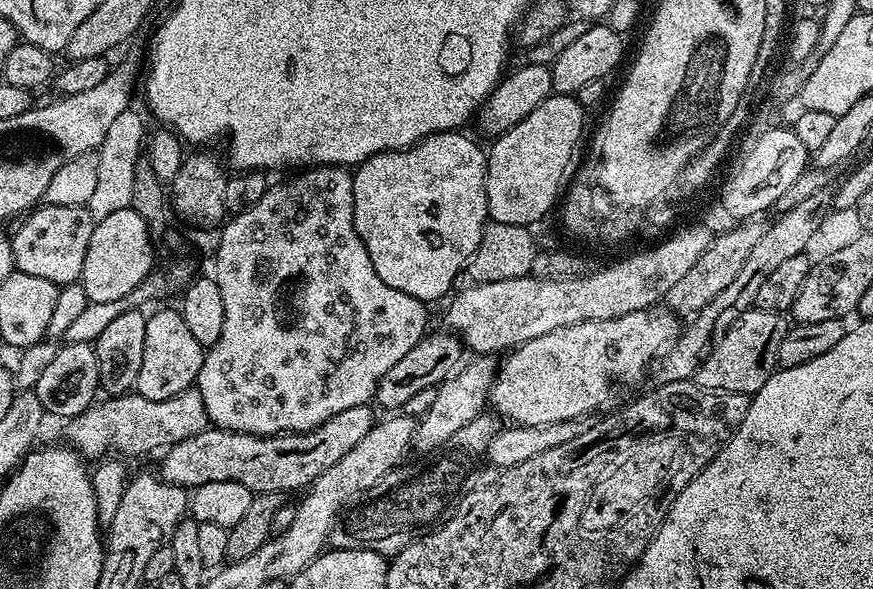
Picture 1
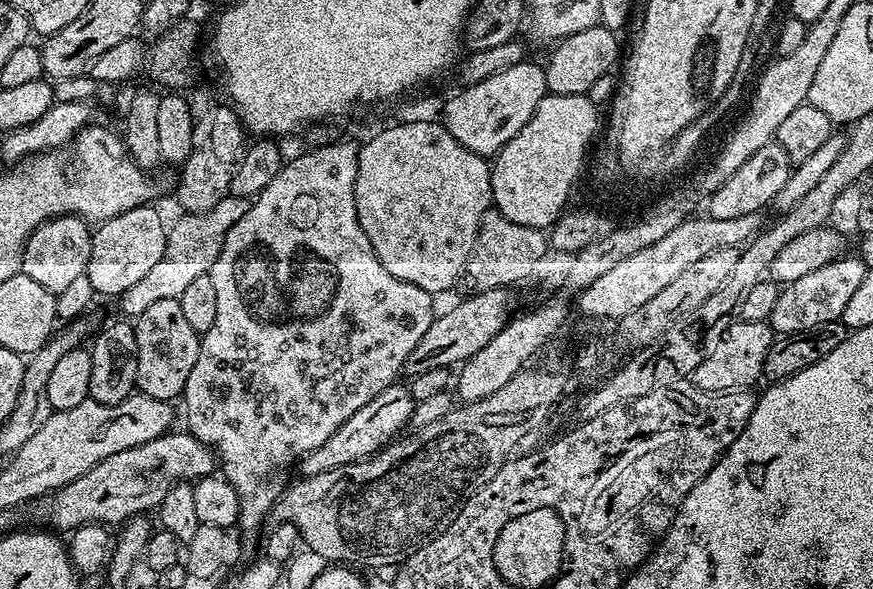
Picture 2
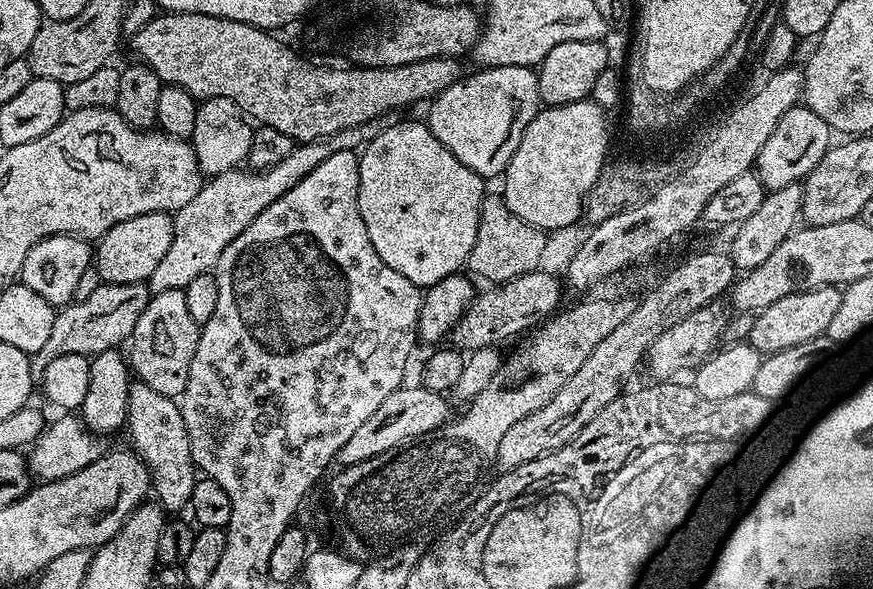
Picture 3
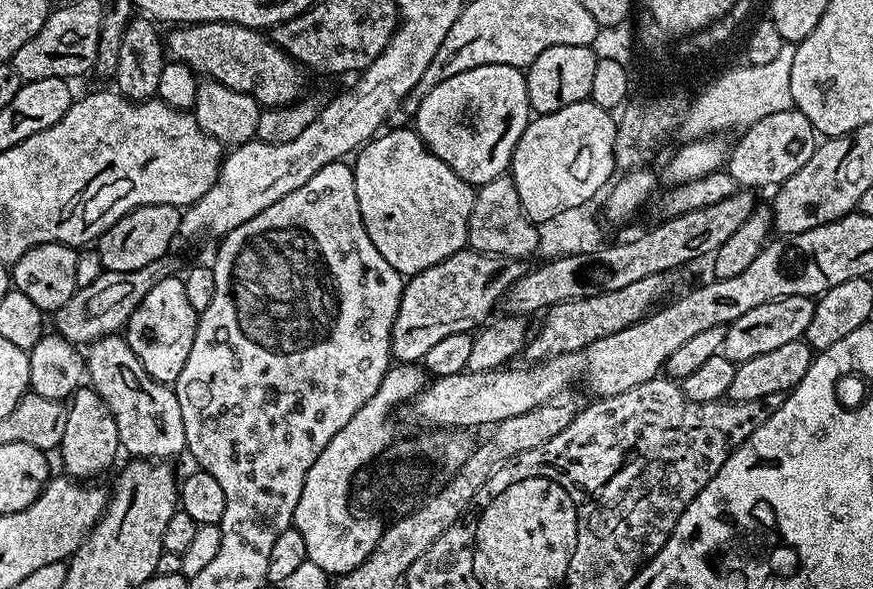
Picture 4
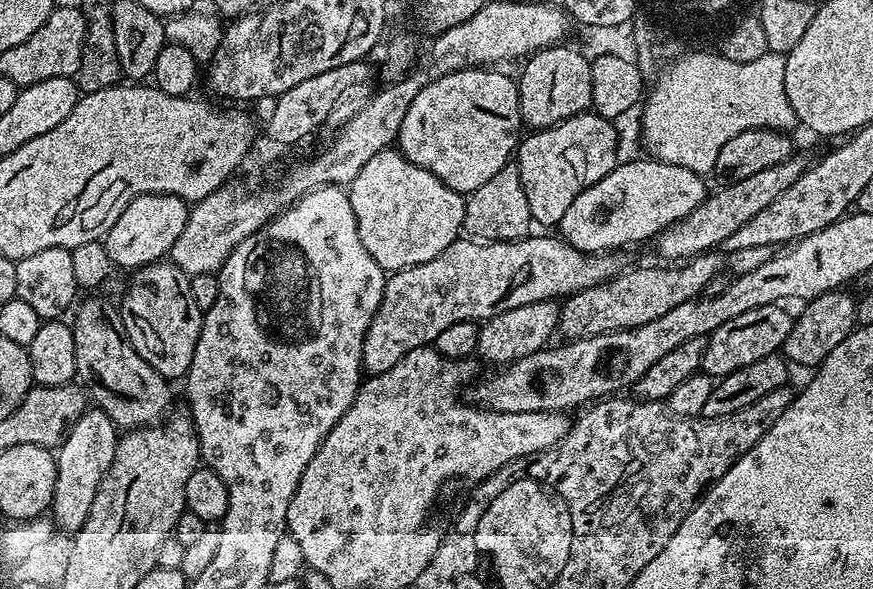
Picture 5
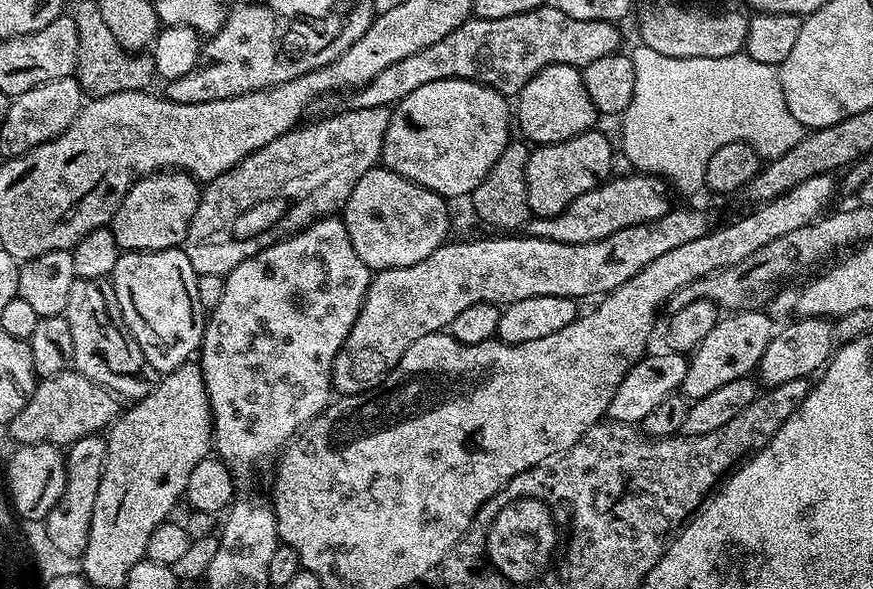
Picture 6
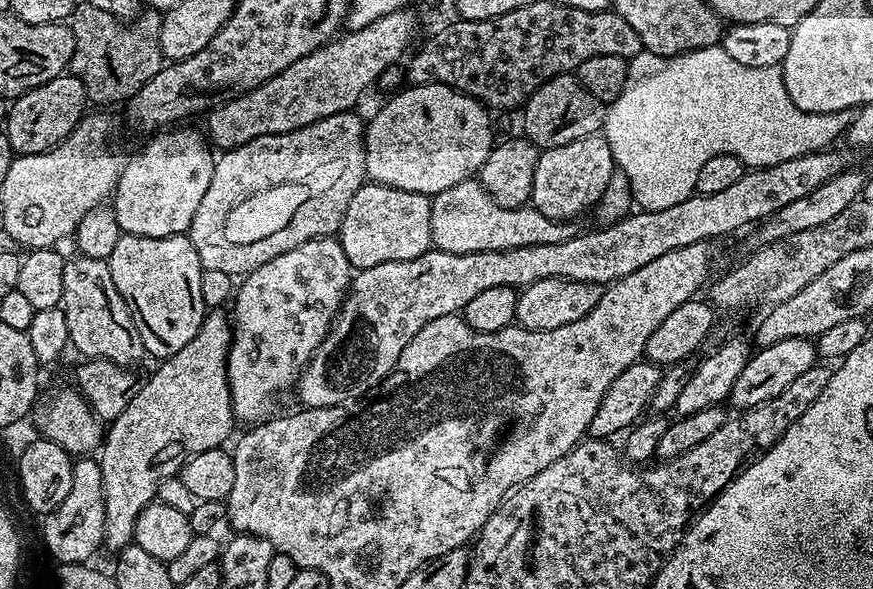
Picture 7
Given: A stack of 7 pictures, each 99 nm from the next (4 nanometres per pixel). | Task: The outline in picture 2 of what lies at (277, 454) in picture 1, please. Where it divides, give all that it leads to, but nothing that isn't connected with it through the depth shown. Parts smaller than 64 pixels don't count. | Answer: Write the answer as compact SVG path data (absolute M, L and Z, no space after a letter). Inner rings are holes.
M399 383L391 384L386 390L382 390L382 394L370 398L370 402L362 406L362 410L354 410L354 414L350 414L350 418L346 418L346 422L342 422L342 426L338 426L338 430L334 430L334 434L330 434L330 438L326 438L322 446L318 446L318 450L307 452L298 462L299 475L304 478L321 476L347 464L375 456L409 427L413 407L412 394L407 387ZM169 430L142 446L118 450L110 458L102 458L86 474L74 478L35 505L36 512L56 528L75 530L87 524L123 525L134 516L143 516L159 509L162 498L176 484L195 482L217 471L218 461L209 445L198 442L187 430Z

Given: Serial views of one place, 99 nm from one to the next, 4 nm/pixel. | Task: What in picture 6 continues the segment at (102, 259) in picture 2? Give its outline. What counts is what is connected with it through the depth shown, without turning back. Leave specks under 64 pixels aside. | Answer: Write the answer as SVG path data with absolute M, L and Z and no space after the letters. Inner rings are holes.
M165 170L154 172L136 181L135 186L122 198L118 210L112 216L110 225L114 234L114 242L125 252L153 252L167 248L179 248L184 243L190 230L190 222L194 218L194 210L198 210L201 185L183 170Z

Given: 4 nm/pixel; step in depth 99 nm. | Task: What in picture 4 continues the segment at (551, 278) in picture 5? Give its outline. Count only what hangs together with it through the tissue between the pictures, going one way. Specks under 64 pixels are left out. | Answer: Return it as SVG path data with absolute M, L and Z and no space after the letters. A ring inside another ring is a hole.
M465 250L450 254L450 258L438 262L438 266L407 277L392 327L393 361L402 364L423 361L426 350L432 349L441 338L479 329L525 271L524 260Z

